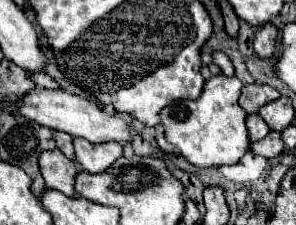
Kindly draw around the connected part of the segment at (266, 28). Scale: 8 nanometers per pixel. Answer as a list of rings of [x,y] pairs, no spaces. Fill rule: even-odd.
[[[274,23],[260,25],[256,29],[256,37],[254,37],[254,51],[256,51],[256,55],[272,57],[274,55],[276,37],[278,37],[278,29],[274,27]]]

